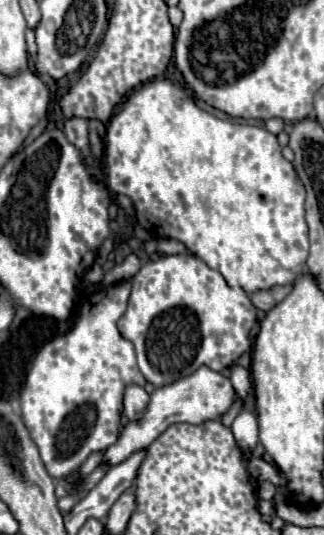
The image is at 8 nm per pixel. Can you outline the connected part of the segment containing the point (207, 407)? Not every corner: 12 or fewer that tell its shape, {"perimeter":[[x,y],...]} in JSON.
{"perimeter":[[199,367],[159,387],[103,461],[117,465],[169,425],[221,419],[231,379]]}

